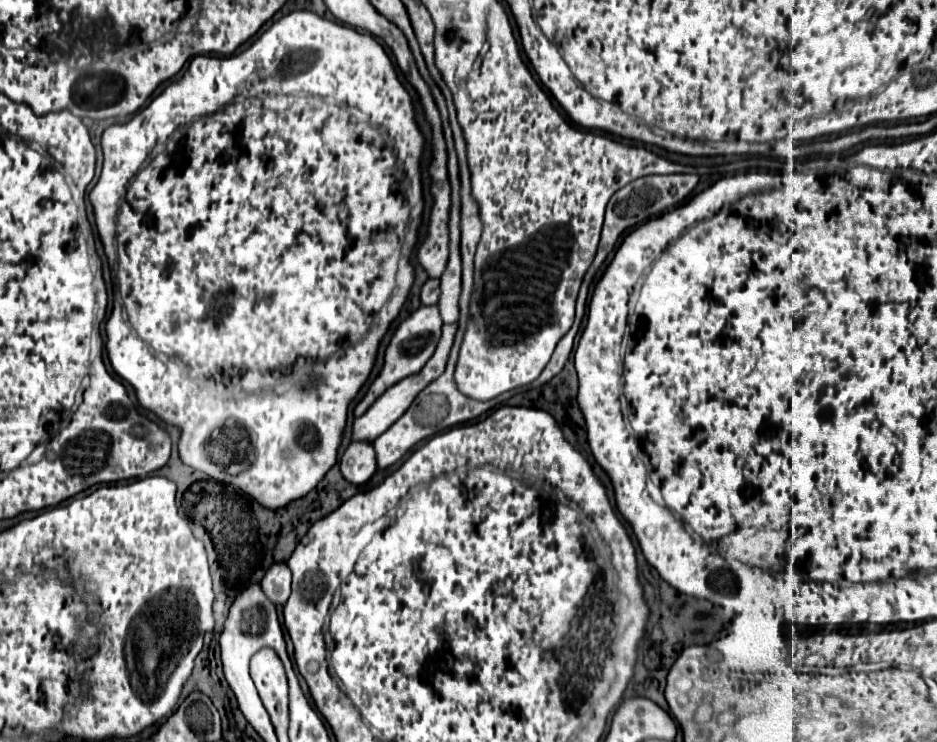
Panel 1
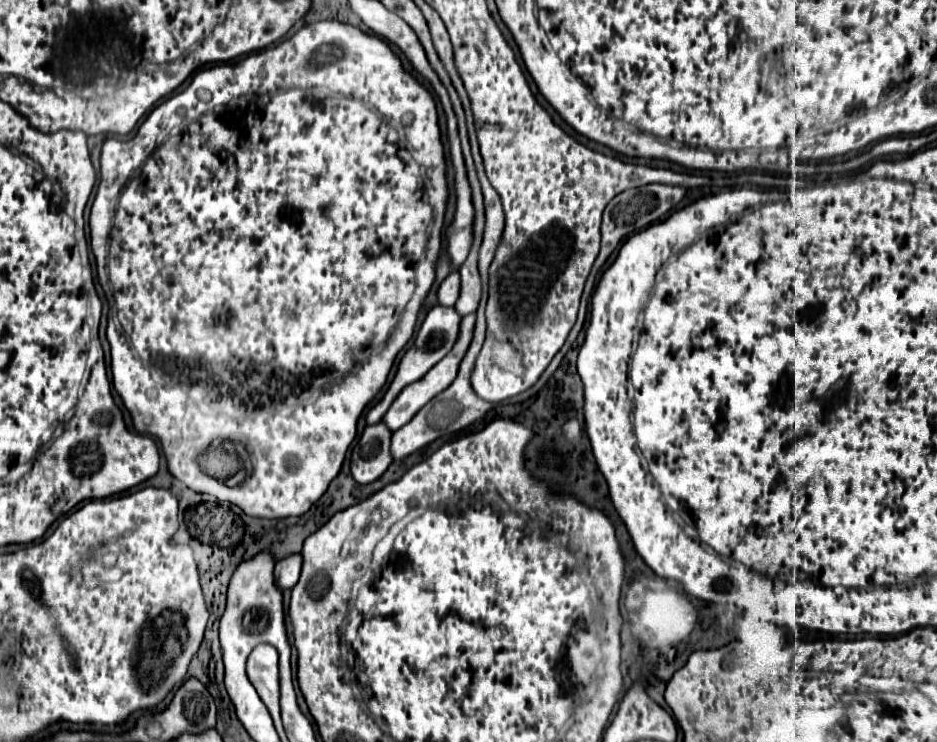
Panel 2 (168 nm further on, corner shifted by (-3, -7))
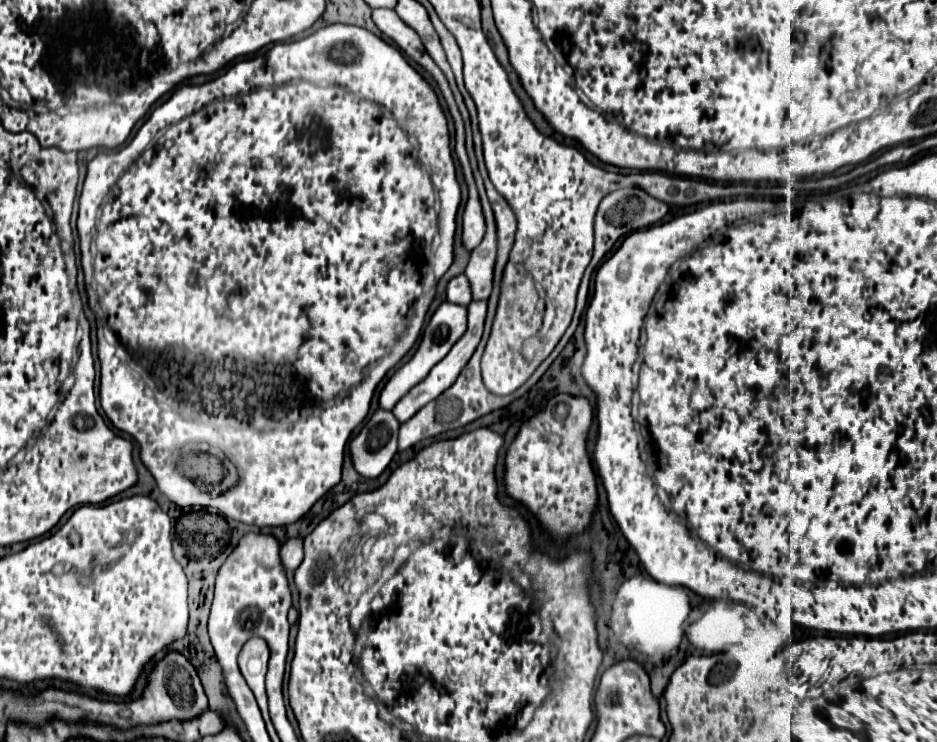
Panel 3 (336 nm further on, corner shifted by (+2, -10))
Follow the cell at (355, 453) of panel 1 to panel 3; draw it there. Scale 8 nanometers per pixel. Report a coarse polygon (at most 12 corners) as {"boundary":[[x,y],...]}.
{"boundary":[[376,410],[350,442],[356,472],[378,478],[396,454],[398,420]]}

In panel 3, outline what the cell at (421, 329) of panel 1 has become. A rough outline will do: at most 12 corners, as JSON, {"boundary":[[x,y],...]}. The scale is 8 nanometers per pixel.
{"boundary":[[444,302],[426,324],[414,356],[380,394],[396,402],[450,352],[466,332],[466,308]]}

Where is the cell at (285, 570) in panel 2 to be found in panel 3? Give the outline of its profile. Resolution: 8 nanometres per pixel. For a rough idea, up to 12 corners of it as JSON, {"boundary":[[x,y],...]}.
{"boundary":[[288,540],[280,548],[282,566],[294,572],[300,566],[302,540]]}

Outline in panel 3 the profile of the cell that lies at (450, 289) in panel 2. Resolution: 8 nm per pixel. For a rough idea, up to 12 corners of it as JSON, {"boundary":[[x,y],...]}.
{"boundary":[[464,274],[452,278],[446,286],[446,300],[468,306],[470,284]]}

